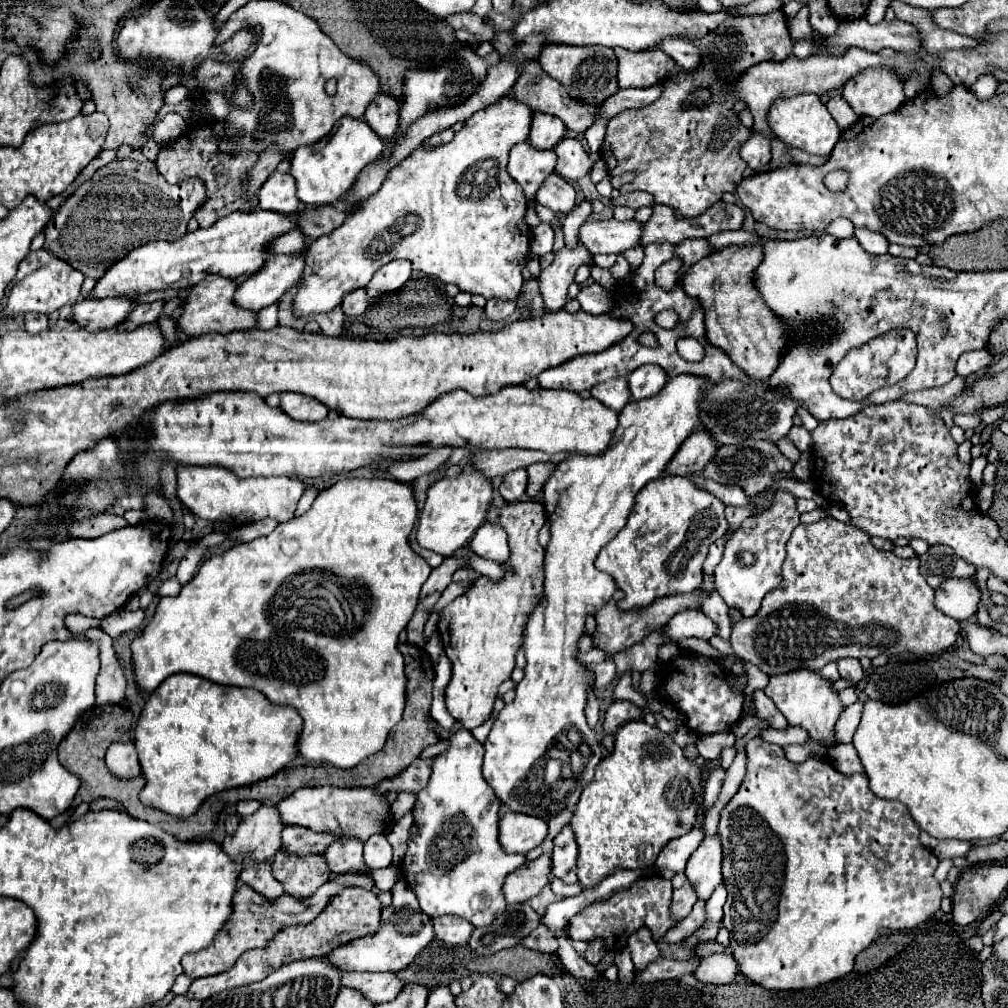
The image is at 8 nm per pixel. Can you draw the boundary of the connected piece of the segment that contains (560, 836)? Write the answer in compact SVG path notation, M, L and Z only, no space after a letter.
M565 825L553 839L553 875L565 883L577 883L577 841L573 829Z

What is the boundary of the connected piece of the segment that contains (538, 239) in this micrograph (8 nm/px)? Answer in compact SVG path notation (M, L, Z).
M539 223L533 229L533 237L531 237L531 249L533 253L537 253L539 257L549 253L553 249L553 229L549 223Z

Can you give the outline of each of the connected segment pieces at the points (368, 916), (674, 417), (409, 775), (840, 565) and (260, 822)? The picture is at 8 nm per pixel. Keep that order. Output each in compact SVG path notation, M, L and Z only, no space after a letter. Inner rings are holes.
M347 887L325 907L323 913L319 913L319 917L313 923L309 923L305 927L303 925L287 927L287 929L279 931L269 941L267 947L245 951L229 971L195 979L187 991L187 997L205 1001L205 999L213 997L215 993L221 993L221 991L227 991L233 987L243 987L249 983L257 983L257 981L265 979L265 975L269 975L269 971L275 971L277 967L281 967L285 963L293 963L293 961L309 959L309 957L325 957L329 951L333 951L333 947L341 947L355 939L375 935L379 929L381 909L383 909L383 905L373 891L365 891L361 887Z
M677 375L663 391L655 397L643 401L631 401L621 413L619 427L615 431L615 439L609 449L599 457L585 457L585 455L571 455L563 463L559 463L557 471L551 475L543 489L545 511L549 507L549 523L551 523L551 541L545 547L545 589L543 599L529 615L525 627L525 655L527 667L523 681L515 687L515 699L511 705L505 705L483 743L485 747L485 761L483 761L483 779L493 787L497 799L515 813L533 815L539 819L557 817L559 811L565 807L573 807L583 787L593 779L595 767L601 761L603 747L595 739L595 733L589 729L585 721L585 701L587 701L587 681L591 671L583 669L585 665L575 659L577 641L585 629L585 615L595 615L615 593L615 581L611 575L601 573L595 569L593 561L597 553L603 549L609 539L625 525L627 515L631 513L635 495L653 479L659 479L665 471L665 465L681 443L699 429L699 397L709 389L713 383L703 377L695 375ZM569 727L577 733L577 739L569 739Z
M415 759L401 775L393 779L385 779L377 785L379 793L389 793L389 791L413 791L417 793L419 789L425 787L425 781L431 775L431 761Z
M825 517L819 523L799 525L789 543L783 563L783 581L777 589L765 595L761 609L755 617L743 619L733 625L731 645L735 653L769 675L795 671L801 667L821 669L829 661L841 657L869 657L881 653L913 653L913 655L937 655L953 647L959 623L943 615L933 605L935 591L927 585L919 573L919 559L899 559L891 551L875 549L869 535L853 525L839 523Z
M259 807L253 815L241 819L241 825L233 837L225 837L221 843L223 851L237 859L239 853L243 859L251 853L253 863L263 863L277 853L281 847L281 819L275 807Z

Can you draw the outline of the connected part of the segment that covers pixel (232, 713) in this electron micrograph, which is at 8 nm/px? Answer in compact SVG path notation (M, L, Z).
M177 673L169 679L165 679L147 699L145 709L141 713L141 719L135 727L135 747L139 753L139 763L143 769L143 775L147 779L145 789L141 791L141 801L147 805L153 805L169 815L179 815L179 817L189 817L193 813L199 811L199 807L203 805L203 801L219 791L225 789L235 789L235 787L243 787L249 783L257 783L261 779L267 779L267 775L277 775L277 771L285 769L285 765L289 765L295 755L297 755L297 739L301 735L301 727L303 727L303 719L297 715L297 711L293 711L293 707L285 707L285 705L275 705L269 703L269 699L265 699L261 695L261 691L253 689L253 687L223 687L217 683L211 683L207 679L201 679L197 675L189 675L189 673Z

